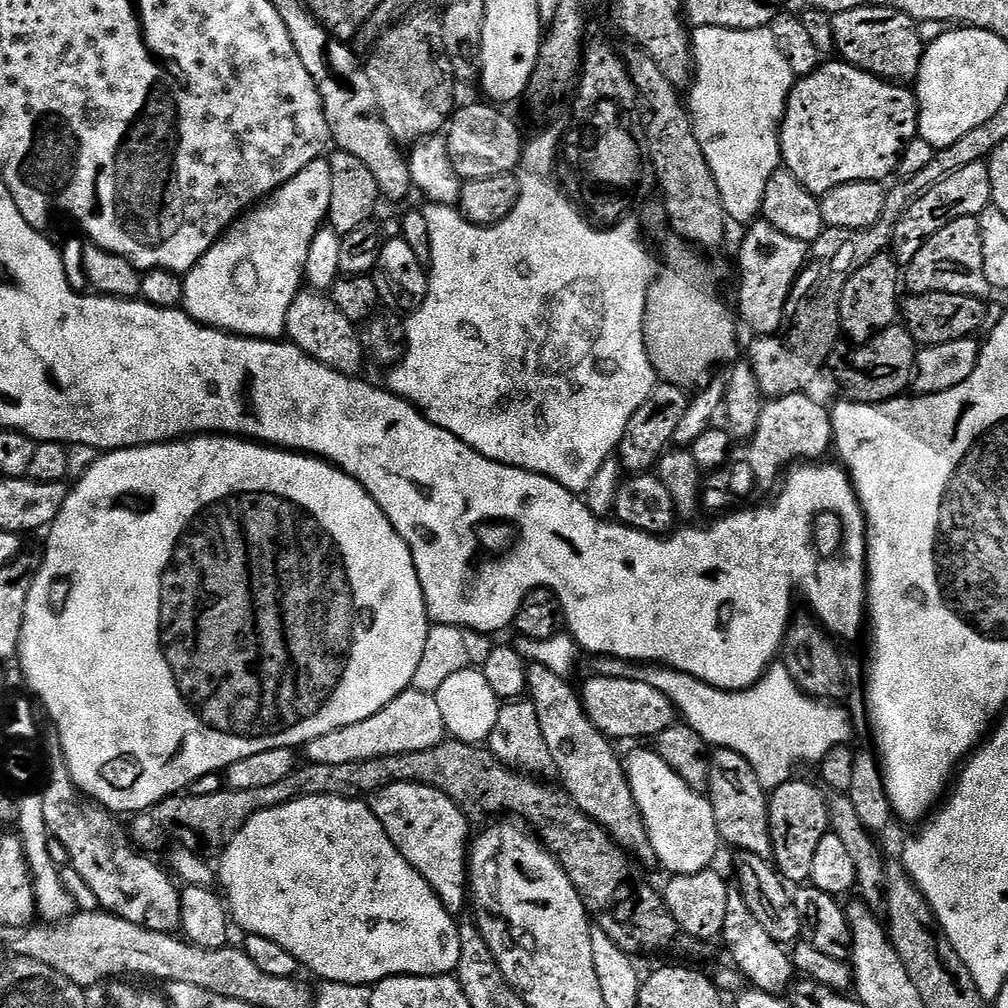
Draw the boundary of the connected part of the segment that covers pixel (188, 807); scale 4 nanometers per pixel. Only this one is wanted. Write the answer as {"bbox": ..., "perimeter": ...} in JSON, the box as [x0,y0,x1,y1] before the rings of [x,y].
{"bbox":[130,738,706,956],"perimeter":[[[445,738],[443,742],[436,746],[430,746],[428,750],[414,750],[410,754],[390,754],[389,756],[379,756],[378,758],[366,758],[365,760],[359,760],[358,762],[346,762],[342,766],[322,766],[321,764],[310,764],[307,762],[301,763],[296,769],[290,774],[286,774],[286,778],[282,778],[280,782],[273,782],[271,786],[261,786],[259,790],[234,790],[230,787],[225,787],[218,793],[205,794],[202,797],[194,797],[189,794],[177,794],[174,796],[168,796],[164,800],[160,800],[154,805],[153,808],[148,808],[144,812],[137,812],[131,817],[132,828],[130,827],[130,839],[133,844],[136,845],[137,849],[140,850],[152,850],[148,848],[160,848],[164,843],[167,842],[168,836],[172,840],[177,840],[175,843],[181,848],[189,848],[191,852],[198,852],[201,854],[209,854],[208,852],[213,852],[213,854],[219,853],[223,849],[225,844],[234,838],[234,834],[238,830],[242,830],[244,823],[250,818],[254,818],[254,814],[258,814],[262,810],[270,810],[274,806],[282,806],[286,802],[291,800],[297,800],[303,796],[345,796],[351,800],[357,798],[368,798],[371,797],[372,793],[377,792],[380,788],[385,788],[391,784],[397,784],[398,782],[410,782],[411,784],[421,784],[422,786],[430,786],[434,790],[438,790],[442,794],[446,794],[446,798],[450,798],[454,803],[463,810],[465,816],[469,818],[475,818],[475,816],[492,816],[488,818],[496,818],[501,814],[508,813],[513,817],[519,818],[531,831],[534,833],[537,840],[547,848],[549,854],[556,859],[562,868],[562,870],[568,875],[568,878],[572,885],[578,890],[578,894],[584,900],[584,906],[588,909],[590,913],[590,920],[595,927],[600,928],[606,934],[610,934],[610,938],[616,943],[618,947],[623,952],[629,954],[637,954],[636,952],[660,952],[663,948],[668,948],[676,939],[680,939],[680,948],[684,952],[689,952],[692,956],[700,956],[706,948],[705,941],[694,940],[690,936],[682,935],[678,922],[674,922],[674,918],[670,914],[667,906],[664,904],[663,895],[659,891],[656,892],[648,884],[640,884],[637,888],[632,888],[632,872],[628,869],[628,859],[625,853],[621,850],[620,846],[612,839],[611,836],[605,832],[604,827],[600,824],[595,824],[590,817],[586,815],[582,810],[578,810],[578,806],[568,797],[567,792],[561,790],[559,787],[553,786],[551,788],[548,782],[541,782],[537,777],[527,775],[522,772],[515,772],[512,768],[505,768],[504,763],[501,760],[497,760],[491,752],[488,751],[487,747],[477,746],[475,744],[467,744],[466,741],[460,741],[453,738]]]}

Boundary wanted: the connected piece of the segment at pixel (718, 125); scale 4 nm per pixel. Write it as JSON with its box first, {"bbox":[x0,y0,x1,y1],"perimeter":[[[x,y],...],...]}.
{"bbox":[686,28,794,226],"perimeter":[[[698,28],[691,33],[694,75],[692,89],[686,92],[686,107],[691,116],[693,133],[709,163],[710,173],[718,186],[724,215],[734,225],[747,226],[761,215],[764,190],[770,174],[781,167],[780,122],[784,107],[792,93],[794,77],[786,58],[774,43],[774,34],[768,28],[734,30],[733,28]]]}

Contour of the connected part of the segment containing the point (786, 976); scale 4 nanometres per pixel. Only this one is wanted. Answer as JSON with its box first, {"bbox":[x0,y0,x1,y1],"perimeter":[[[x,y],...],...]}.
{"bbox":[720,890,794,994],"perimeter":[[[738,890],[729,891],[725,922],[720,936],[728,947],[729,958],[733,960],[729,961],[751,987],[775,994],[780,994],[784,987],[784,991],[789,987],[794,978],[789,949],[785,945],[774,942],[774,938],[766,934],[766,929],[754,919],[754,914],[746,910],[746,902]]]}

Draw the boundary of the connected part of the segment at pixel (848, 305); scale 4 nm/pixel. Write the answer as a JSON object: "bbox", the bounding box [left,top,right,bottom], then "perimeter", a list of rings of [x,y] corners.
{"bbox":[840,254,902,342],"perimeter":[[[881,254],[872,256],[861,268],[849,276],[844,283],[844,289],[840,295],[840,330],[849,341],[863,342],[872,339],[883,328],[891,328],[898,320],[898,296],[896,291],[902,288],[902,268],[895,256],[891,254]]]}

